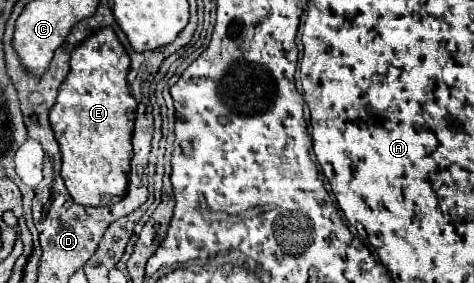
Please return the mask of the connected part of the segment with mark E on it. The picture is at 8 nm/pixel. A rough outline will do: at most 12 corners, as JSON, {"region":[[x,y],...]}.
{"region":[[111,27],[71,53],[49,113],[79,205],[127,191],[137,109]]}

